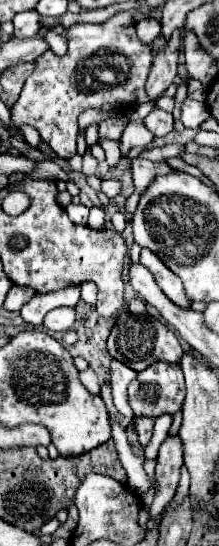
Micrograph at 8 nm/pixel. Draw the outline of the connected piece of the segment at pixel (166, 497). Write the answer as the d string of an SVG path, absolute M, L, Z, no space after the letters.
M167 435L167 439L159 447L157 455L157 495L149 509L151 517L161 515L167 503L171 501L177 483L179 483L179 469L183 467L183 443L177 435Z

